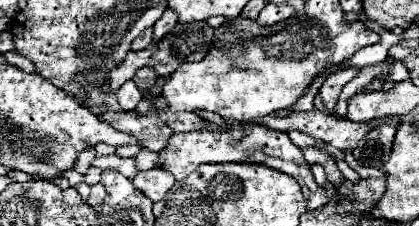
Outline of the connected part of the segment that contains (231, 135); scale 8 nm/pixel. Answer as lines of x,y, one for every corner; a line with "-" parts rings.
257,121
245,123
223,123
223,125
209,125
203,131
189,131
189,133
173,133
167,145
159,151
159,167
173,173
177,181
185,179
203,163
255,163
277,169
281,173
291,175
303,189
307,197
307,209
319,209
329,199
313,179
309,163
303,159
303,153
297,145
291,143
289,135
283,131
267,129
265,125
257,125

